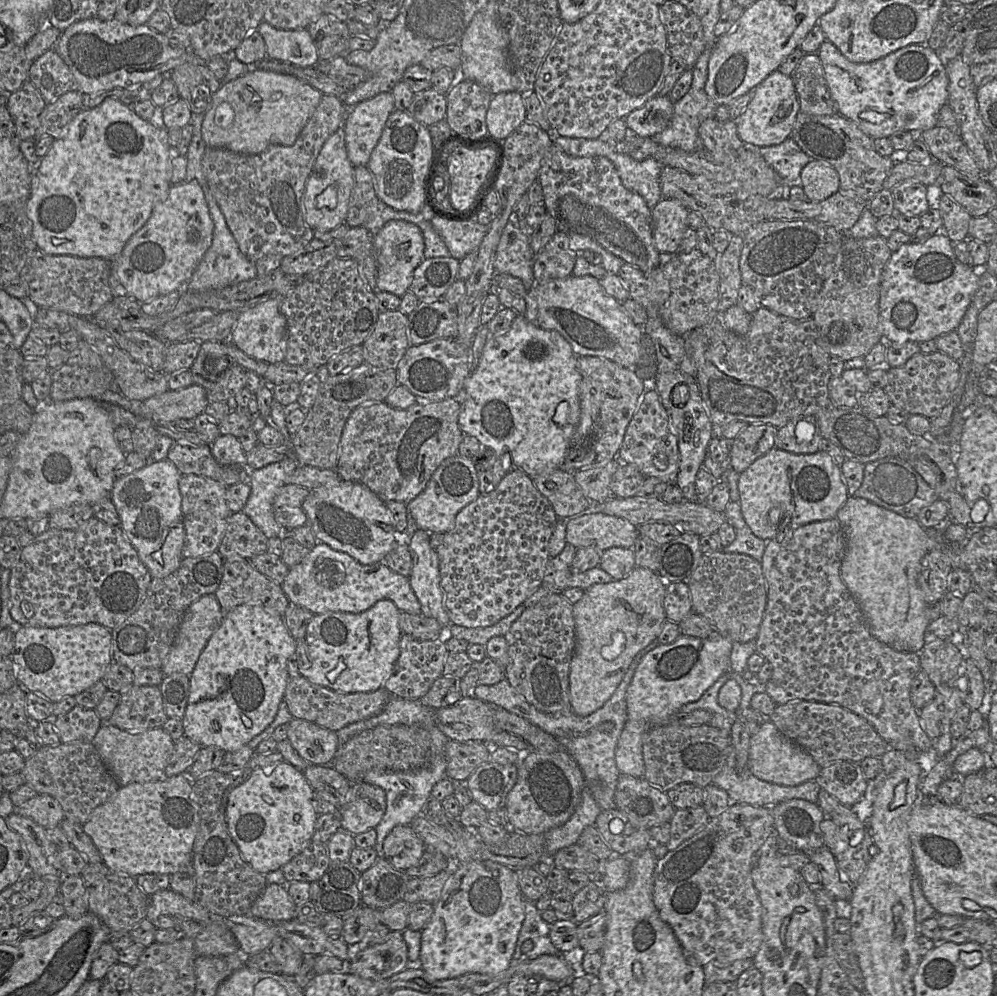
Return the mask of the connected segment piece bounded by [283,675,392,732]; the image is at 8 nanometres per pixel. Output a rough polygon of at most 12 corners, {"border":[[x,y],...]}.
{"border":[[300,675],[283,702],[293,718],[336,732],[379,714],[385,688],[341,693]]}

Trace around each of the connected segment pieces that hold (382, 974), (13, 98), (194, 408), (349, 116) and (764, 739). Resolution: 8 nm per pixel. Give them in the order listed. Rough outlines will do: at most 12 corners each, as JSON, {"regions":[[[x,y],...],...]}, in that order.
{"regions":[[[389,931],[344,961],[344,972],[381,980],[407,968],[402,932]],[[28,80],[6,95],[17,141],[33,140],[46,107]],[[198,384],[143,401],[168,422],[195,419],[209,404]],[[391,92],[347,109],[348,159],[368,165],[394,110]],[[771,721],[751,735],[748,769],[797,786],[821,766]]]}

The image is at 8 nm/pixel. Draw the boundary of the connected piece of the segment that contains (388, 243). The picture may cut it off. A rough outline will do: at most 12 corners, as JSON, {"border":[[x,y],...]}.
{"border":[[390,220],[374,236],[377,290],[403,297],[425,260],[420,228]]}

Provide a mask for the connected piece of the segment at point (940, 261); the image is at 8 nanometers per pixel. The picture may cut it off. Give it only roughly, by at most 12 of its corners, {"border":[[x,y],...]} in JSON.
{"border":[[947,235],[903,244],[882,272],[882,340],[960,325],[978,288]]}

